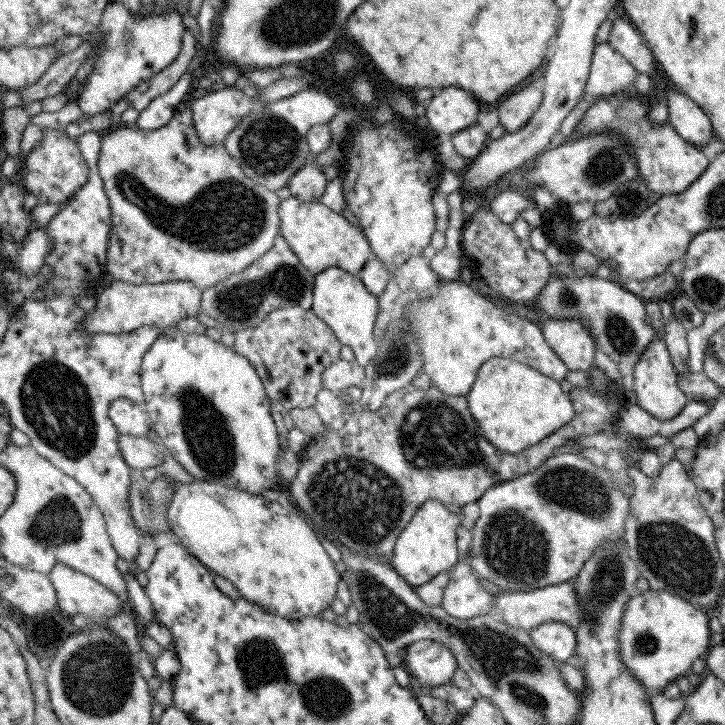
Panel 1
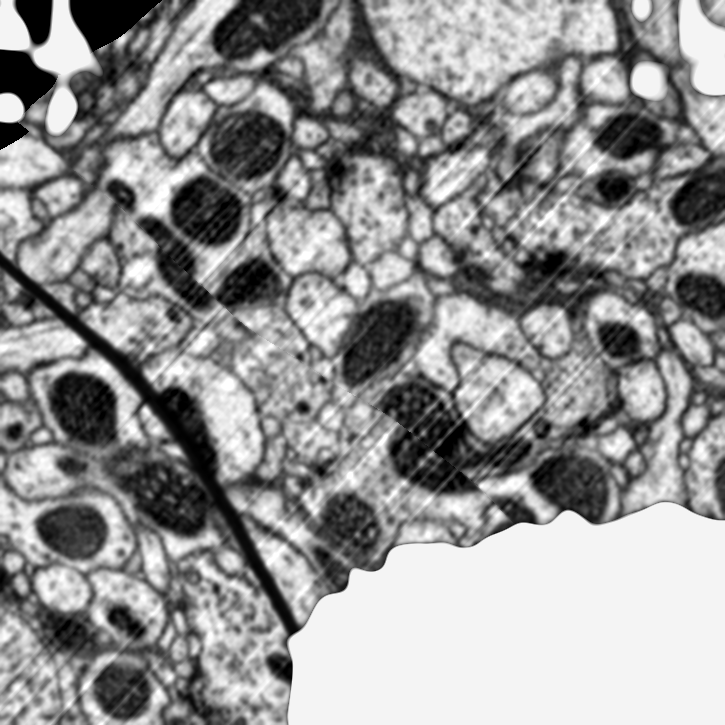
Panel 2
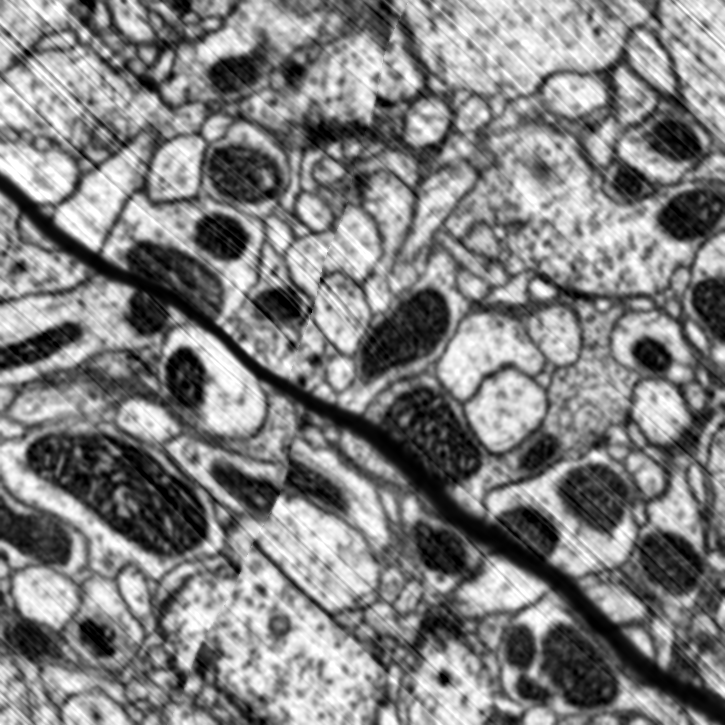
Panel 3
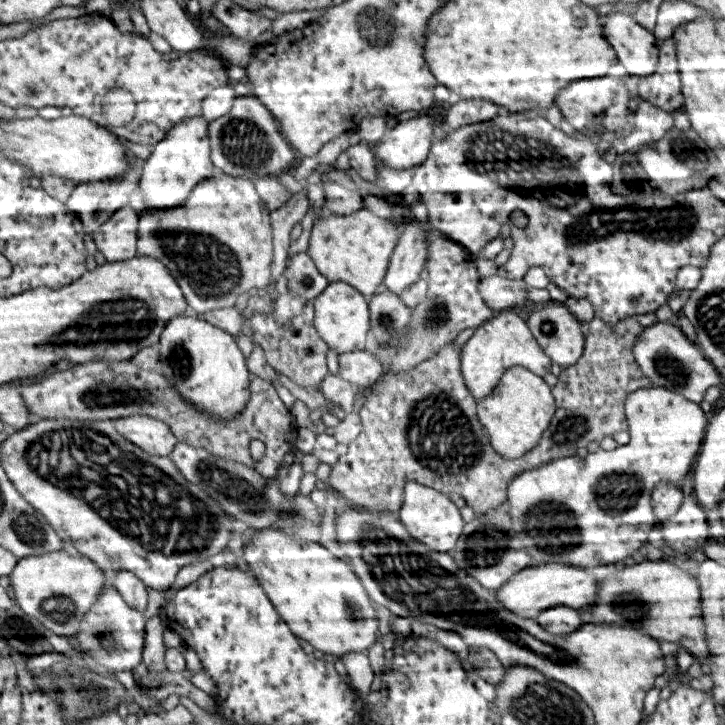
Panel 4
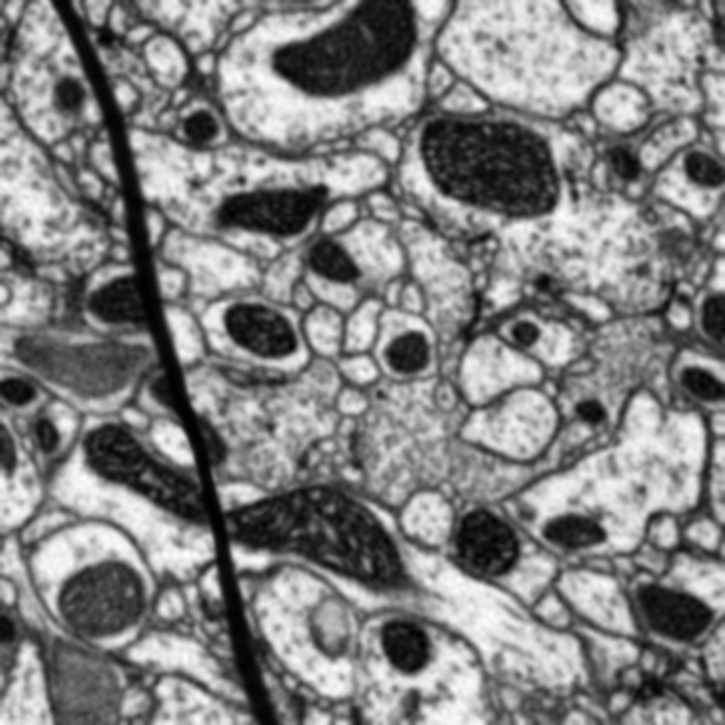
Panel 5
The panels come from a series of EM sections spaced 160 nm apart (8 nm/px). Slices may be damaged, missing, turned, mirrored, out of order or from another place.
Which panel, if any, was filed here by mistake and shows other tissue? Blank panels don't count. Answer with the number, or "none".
none

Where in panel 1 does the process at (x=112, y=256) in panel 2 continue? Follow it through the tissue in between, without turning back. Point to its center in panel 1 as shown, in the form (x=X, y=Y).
(x=57, y=382)

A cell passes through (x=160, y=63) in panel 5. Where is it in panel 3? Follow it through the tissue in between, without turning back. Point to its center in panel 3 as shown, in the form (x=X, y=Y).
(x=131, y=18)

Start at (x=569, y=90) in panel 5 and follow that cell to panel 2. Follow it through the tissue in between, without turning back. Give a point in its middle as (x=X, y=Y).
(x=444, y=21)

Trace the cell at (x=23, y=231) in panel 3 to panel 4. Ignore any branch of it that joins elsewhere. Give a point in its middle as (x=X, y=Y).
(x=93, y=203)

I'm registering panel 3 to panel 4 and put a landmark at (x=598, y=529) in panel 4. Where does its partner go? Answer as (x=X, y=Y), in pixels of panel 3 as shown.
(x=590, y=533)

